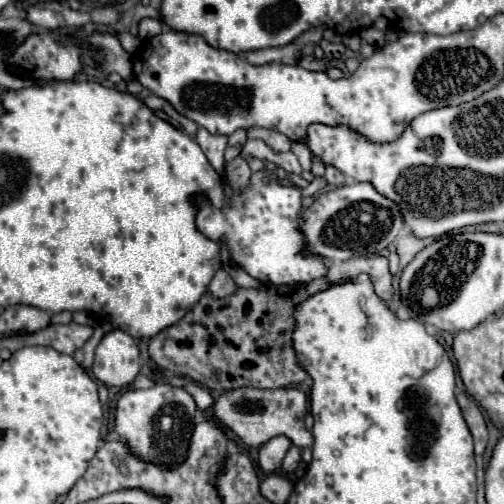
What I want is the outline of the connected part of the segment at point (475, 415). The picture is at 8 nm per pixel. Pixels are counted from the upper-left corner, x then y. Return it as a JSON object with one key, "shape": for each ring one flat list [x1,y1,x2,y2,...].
{"shape":[[458,394,458,404,462,408,468,430,474,436,474,452,476,452,476,456,482,456,486,450,486,444,488,444,488,428,484,422,484,416,468,394]]}

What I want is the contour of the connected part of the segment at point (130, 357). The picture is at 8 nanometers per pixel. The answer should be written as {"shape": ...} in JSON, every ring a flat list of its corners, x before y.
{"shape":[[114,330,100,340,92,372,106,386,128,386,140,372,138,356,136,340,122,330]]}

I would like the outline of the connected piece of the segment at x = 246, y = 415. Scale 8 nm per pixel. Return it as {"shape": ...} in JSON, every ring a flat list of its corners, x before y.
{"shape":[[238,388,224,392,214,404,214,414,222,426,234,430,244,444,262,446,270,438,284,434,298,448,310,448,314,444,312,434,304,426,306,416,306,394,298,388,276,388,276,390,260,390,260,388]]}

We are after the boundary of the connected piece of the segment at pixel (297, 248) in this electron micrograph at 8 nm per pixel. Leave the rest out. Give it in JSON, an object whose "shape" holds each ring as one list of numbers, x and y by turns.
{"shape":[[270,170,252,174,250,186,242,194,232,194,232,200,222,210,216,210,204,198,198,200,198,206,198,230,212,240,224,240,232,260,250,276,266,284,308,284,326,276,328,268,324,260,318,256,302,256,304,238,298,232,302,212,300,190,280,186]]}

